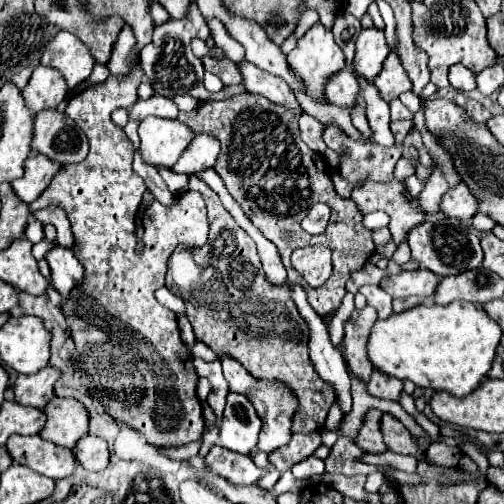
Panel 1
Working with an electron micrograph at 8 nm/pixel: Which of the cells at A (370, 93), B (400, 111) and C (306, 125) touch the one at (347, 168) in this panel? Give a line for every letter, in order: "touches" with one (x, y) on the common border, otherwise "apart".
A: touches (394, 136)
B: touches (401, 119)
C: touches (322, 137)

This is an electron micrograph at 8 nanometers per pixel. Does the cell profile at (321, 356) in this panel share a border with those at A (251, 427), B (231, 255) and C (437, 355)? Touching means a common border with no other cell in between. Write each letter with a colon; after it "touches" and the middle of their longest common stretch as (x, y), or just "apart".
A: apart
B: touches (308, 346)
C: apart

